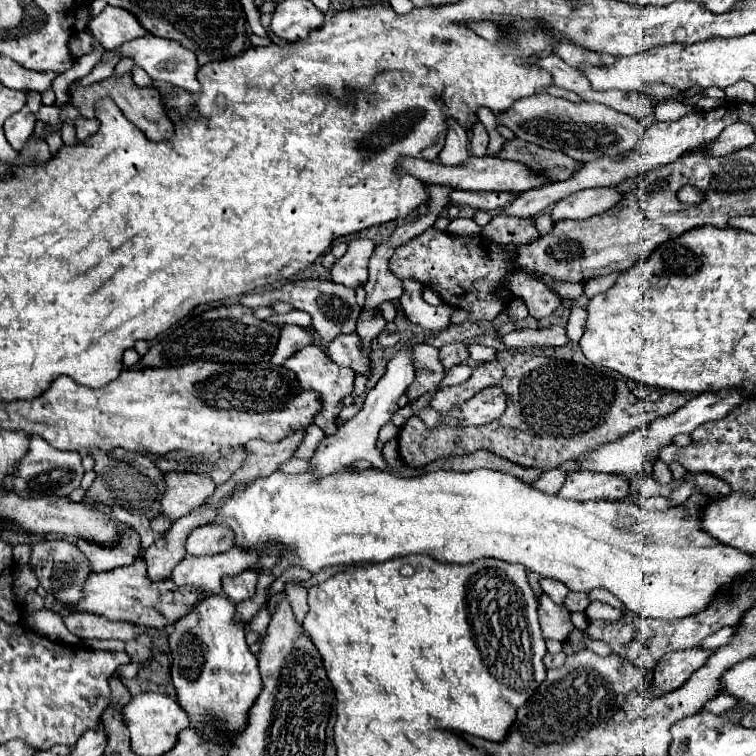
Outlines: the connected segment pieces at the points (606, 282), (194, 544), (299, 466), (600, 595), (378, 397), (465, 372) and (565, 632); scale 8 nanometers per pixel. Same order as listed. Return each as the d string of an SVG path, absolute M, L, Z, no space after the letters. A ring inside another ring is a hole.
M609 274L609 276L603 276L603 278L597 278L597 280L587 282L587 284L585 284L585 296L587 296L587 298L593 298L595 294L605 292L609 286L615 284L615 278L617 278L617 276L619 276L619 274Z
M205 524L195 528L189 538L187 538L187 552L193 556L203 556L203 554L221 554L231 550L233 546L233 530L227 524Z
M291 458L289 462L283 462L283 464L279 466L279 472L283 472L283 474L299 474L299 472L303 472L303 470L307 470L307 468L309 468L309 460Z
M591 590L589 592L589 600L591 602L597 600L597 602L603 602L603 604L609 604L613 608L623 608L623 604L611 592L607 592L607 590Z
M407 344L393 360L389 360L387 372L377 382L377 386L367 394L367 398L363 402L363 410L355 418L351 418L343 426L339 426L333 436L325 436L319 442L315 454L311 456L309 472L315 478L323 478L323 476L335 474L337 470L341 470L341 466L351 466L355 460L367 460L377 470L389 470L383 462L381 452L373 446L373 430L379 430L383 424L387 424L391 420L391 416L397 412L399 396L405 394L405 390L413 382L413 378L415 378L415 370L413 370L413 362L411 362L411 344Z
M461 364L459 366L452 368L450 372L451 375L445 374L437 390L441 390L441 388L447 386L463 383L471 376L472 370L467 364Z
M541 594L539 598L539 622L541 622L541 632L543 638L553 638L560 642L565 642L574 629L570 620L570 612L563 606L557 606L551 602L547 594Z

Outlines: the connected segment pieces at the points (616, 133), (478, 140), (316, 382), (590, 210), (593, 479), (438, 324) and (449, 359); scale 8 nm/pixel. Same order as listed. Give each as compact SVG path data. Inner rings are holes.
M533 94L517 100L509 112L497 114L497 122L507 126L517 138L537 146L559 150L579 162L591 162L601 156L621 156L641 140L643 126L637 118L593 102L569 102L551 94Z
M477 122L471 130L471 154L473 156L485 156L485 150L487 150L487 142L489 142L489 136L487 136L487 130L481 122Z
M305 346L285 362L285 368L297 374L303 388L313 388L321 394L323 412L317 414L315 422L335 422L343 408L343 398L353 392L355 374L337 366L325 354L311 354L311 346Z
M587 188L579 190L577 194L571 194L557 202L551 208L553 220L561 218L573 218L573 220L585 220L595 214L603 214L609 206L615 206L623 194L617 188Z
M591 470L571 472L565 478L559 496L569 500L623 500L629 494L629 480L617 478L617 474L603 474Z
M409 288L403 296L401 296L401 306L405 310L405 316L425 328L425 330L441 331L450 324L452 309L445 304L441 306L431 306L421 298L421 292L417 288Z
M462 342L446 344L440 349L440 352L442 352L442 355L440 356L441 362L447 369L466 362L470 356L467 346ZM458 346L460 346L460 353Z

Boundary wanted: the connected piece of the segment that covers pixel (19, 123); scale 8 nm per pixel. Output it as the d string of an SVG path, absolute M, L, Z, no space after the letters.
M29 108L19 110L19 114L13 114L5 122L5 138L7 138L7 142L15 150L21 150L23 144L33 134L33 126L35 126L35 116L29 112Z

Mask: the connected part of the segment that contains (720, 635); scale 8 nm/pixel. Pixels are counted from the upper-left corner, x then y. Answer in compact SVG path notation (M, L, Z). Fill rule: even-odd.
M721 628L719 632L715 632L715 634L707 636L707 638L703 640L701 648L703 648L703 650L707 650L707 652L715 652L719 646L727 644L727 642L733 638L733 634L735 634L735 628Z

